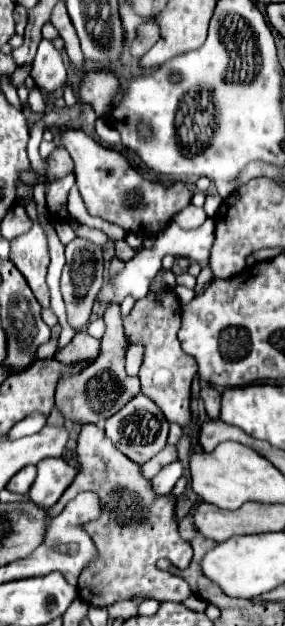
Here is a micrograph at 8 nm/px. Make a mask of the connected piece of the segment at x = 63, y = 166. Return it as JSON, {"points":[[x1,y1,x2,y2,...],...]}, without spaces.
{"points":[[59,145,55,147,55,151,47,157,47,175,45,175,45,191,49,189,49,181,53,181,53,177,65,177,73,171,73,161,69,157,69,153]]}

